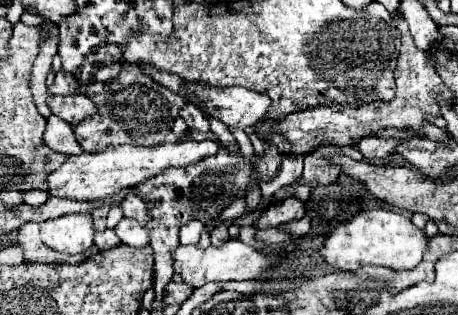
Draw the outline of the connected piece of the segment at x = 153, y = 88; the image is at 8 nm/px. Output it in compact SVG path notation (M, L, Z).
M124 59L120 75L118 79L112 79L112 83L78 83L80 87L84 87L84 95L88 95L96 103L96 115L92 115L92 119L84 119L84 123L78 123L74 127L74 135L80 147L90 153L124 143L142 147L160 145L170 137L172 123L178 117L180 109L186 105L184 97L152 81L140 71L140 67Z

